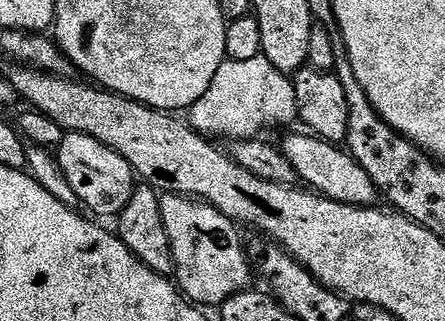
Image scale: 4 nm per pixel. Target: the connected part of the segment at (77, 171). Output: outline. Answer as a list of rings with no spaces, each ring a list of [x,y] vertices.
[[[65,132],[58,150],[58,160],[66,179],[70,179],[70,187],[74,187],[74,195],[78,195],[81,206],[89,214],[97,213],[92,214],[97,218],[119,218],[126,203],[130,203],[130,195],[138,187],[138,178],[132,172],[130,163],[126,163],[118,151],[110,151],[110,147],[98,143],[98,139],[90,135]]]

